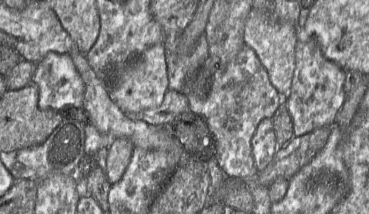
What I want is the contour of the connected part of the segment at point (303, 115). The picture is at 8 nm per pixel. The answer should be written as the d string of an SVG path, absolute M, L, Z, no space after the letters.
M297 28L295 60L296 68L291 89L284 99L292 117L294 135L301 136L334 124L336 115L346 99L343 88L346 70L327 59L315 39L303 28Z

